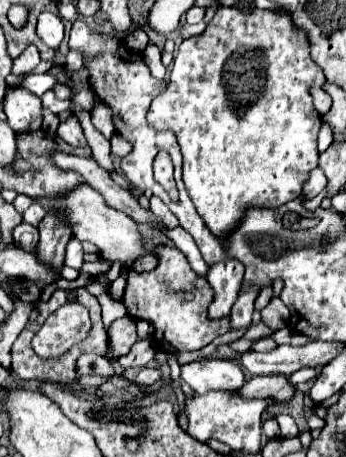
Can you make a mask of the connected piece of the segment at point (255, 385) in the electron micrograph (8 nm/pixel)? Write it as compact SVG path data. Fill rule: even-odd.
M264 375L264 377L252 377L244 383L240 389L240 395L244 397L272 397L278 401L290 401L294 397L296 387L290 383L290 377L286 375Z

